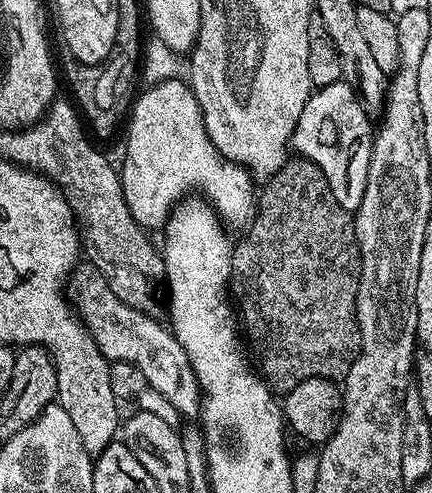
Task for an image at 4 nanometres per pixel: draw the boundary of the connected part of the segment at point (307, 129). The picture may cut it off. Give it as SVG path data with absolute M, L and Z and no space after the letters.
M339 79L331 86L316 89L307 106L303 106L303 114L291 141L292 151L319 166L325 181L331 186L331 194L335 194L337 201L350 210L356 210L363 202L375 135L375 124L369 121L353 87L352 83Z

